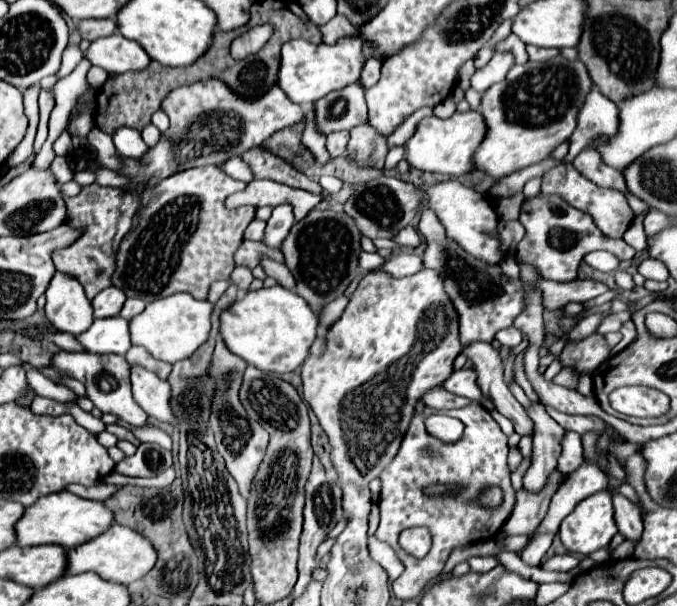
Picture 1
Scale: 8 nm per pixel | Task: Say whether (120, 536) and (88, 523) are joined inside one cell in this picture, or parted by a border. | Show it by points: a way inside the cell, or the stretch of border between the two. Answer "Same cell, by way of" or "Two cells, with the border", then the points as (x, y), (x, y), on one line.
Two cells, with the border (66, 548), (75, 547), (75, 545), (80, 545), (81, 543), (85, 543), (86, 540), (93, 539), (93, 537), (103, 534), (114, 522)

